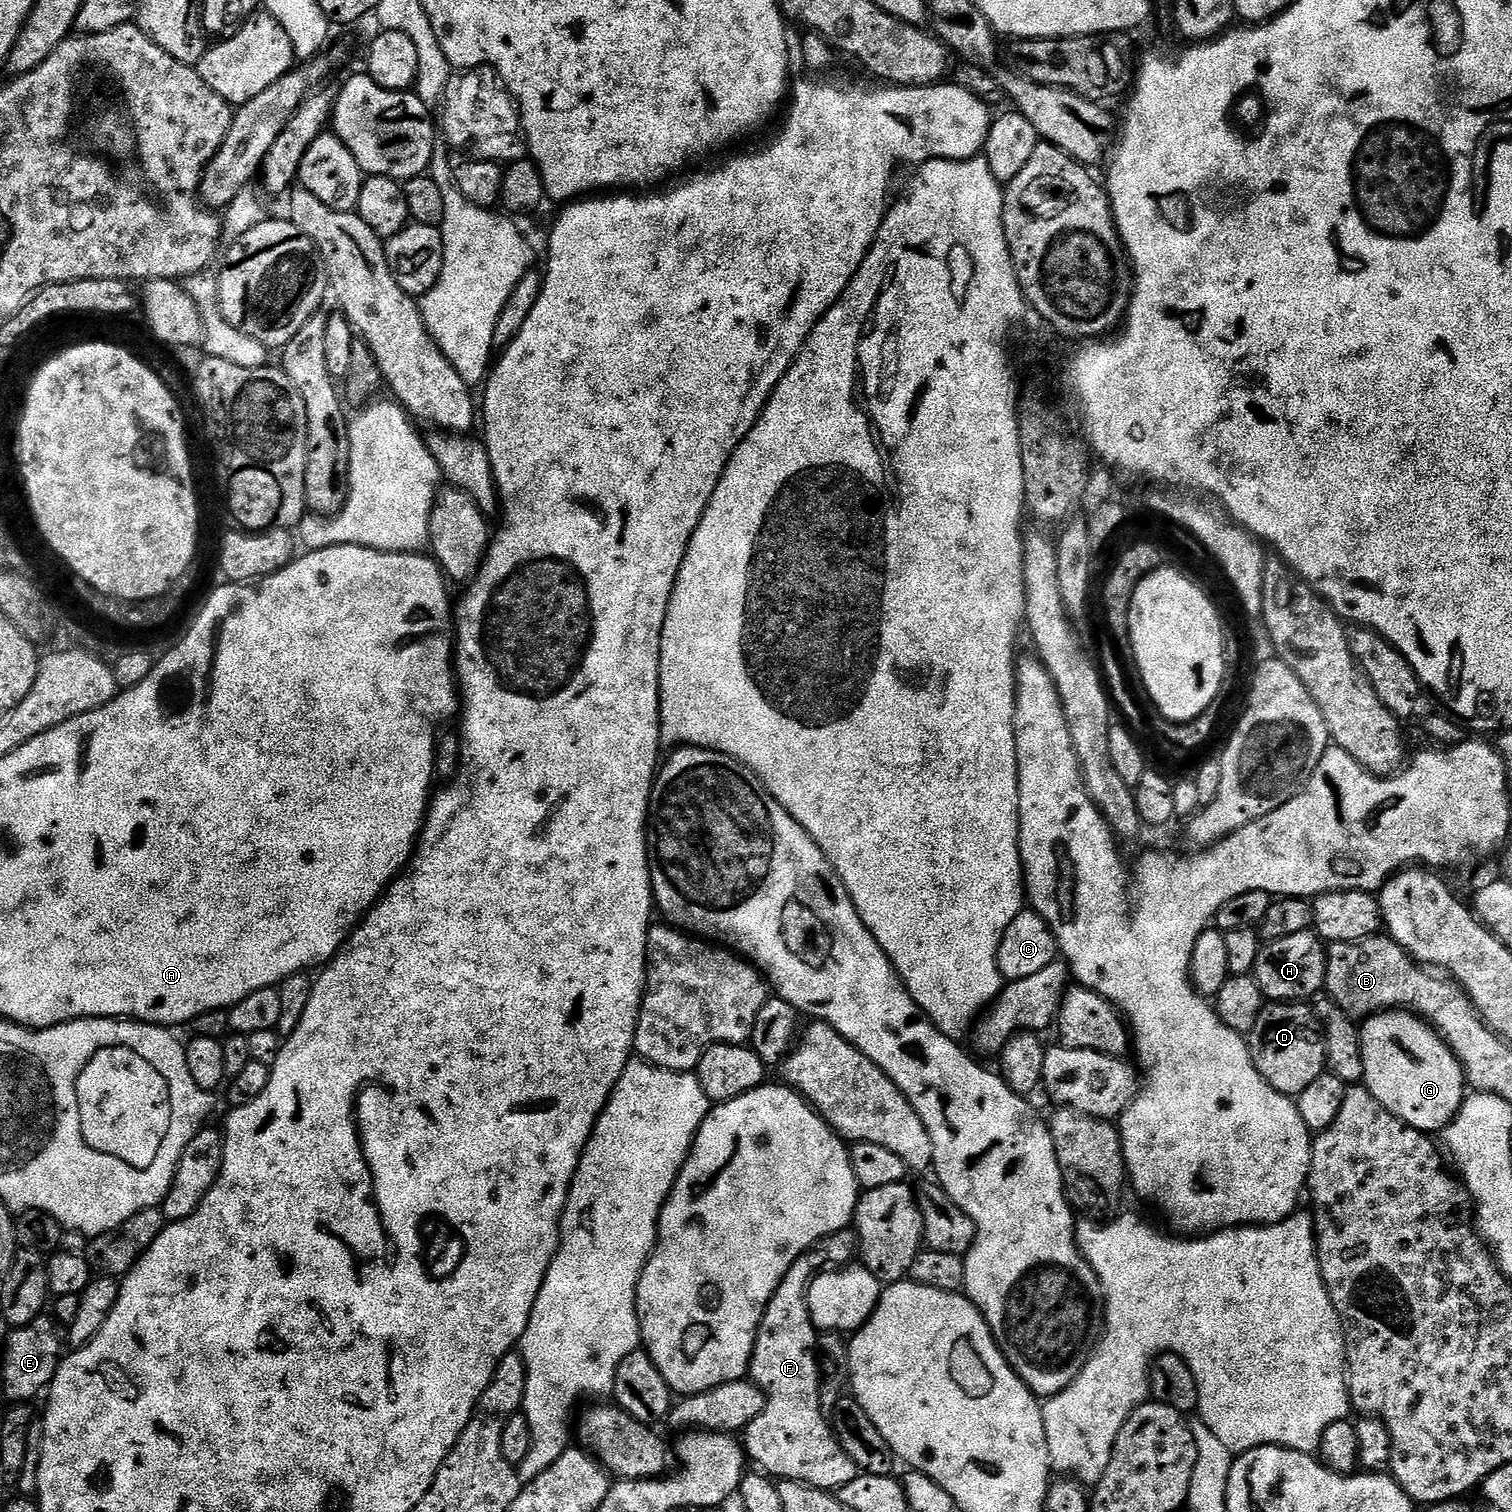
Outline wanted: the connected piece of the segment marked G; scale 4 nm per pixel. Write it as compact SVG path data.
M1399 1010L1379 1012L1378 1015L1369 1016L1363 1021L1360 1041L1364 1067L1363 1087L1368 1088L1370 1094L1374 1094L1374 1098L1378 1098L1378 1102L1382 1102L1386 1110L1390 1110L1390 1114L1394 1114L1410 1127L1429 1134L1443 1133L1460 1113L1460 1107L1464 1105L1466 1081L1464 1067L1460 1065L1459 1058L1452 1052L1451 1046L1438 1035L1435 1028L1428 1021L1421 1020L1410 1012Z

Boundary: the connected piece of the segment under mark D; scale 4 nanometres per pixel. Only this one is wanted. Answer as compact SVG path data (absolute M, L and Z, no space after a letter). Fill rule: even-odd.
M1272 1002L1269 1003L1254 1022L1254 1030L1247 1033L1248 1049L1254 1058L1254 1066L1258 1066L1258 1074L1274 1086L1284 1096L1298 1098L1316 1078L1326 1072L1328 1055L1321 1029L1313 1009L1304 1002Z

